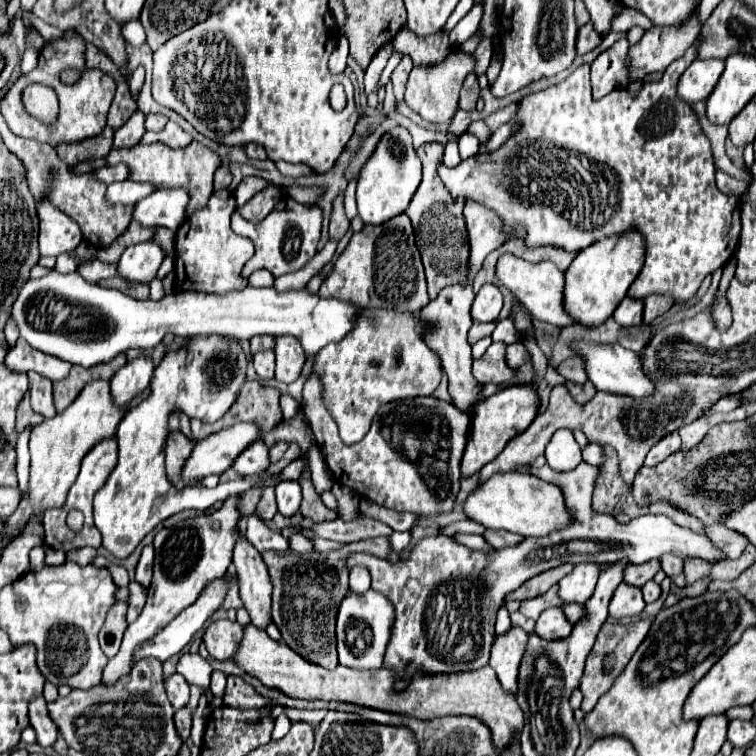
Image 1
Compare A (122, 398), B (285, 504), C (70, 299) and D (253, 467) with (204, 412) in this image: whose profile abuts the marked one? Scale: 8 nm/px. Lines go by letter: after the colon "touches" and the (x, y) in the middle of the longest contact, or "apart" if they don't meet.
A: touches (152, 376)
B: touches (285, 480)
C: touches (216, 336)
D: touches (250, 477)

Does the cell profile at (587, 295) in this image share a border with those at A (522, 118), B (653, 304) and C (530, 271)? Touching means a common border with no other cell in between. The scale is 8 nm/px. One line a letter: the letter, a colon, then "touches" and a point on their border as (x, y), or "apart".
A: touches (623, 234)
B: apart
C: touches (562, 299)

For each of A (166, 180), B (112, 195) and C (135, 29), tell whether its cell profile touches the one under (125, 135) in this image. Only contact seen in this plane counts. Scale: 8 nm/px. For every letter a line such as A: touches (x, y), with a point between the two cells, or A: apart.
A: touches (125, 147)
B: apart
C: apart

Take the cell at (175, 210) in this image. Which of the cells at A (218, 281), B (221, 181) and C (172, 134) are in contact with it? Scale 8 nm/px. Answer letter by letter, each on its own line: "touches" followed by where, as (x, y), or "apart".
A: touches (181, 224)
B: apart
C: apart

